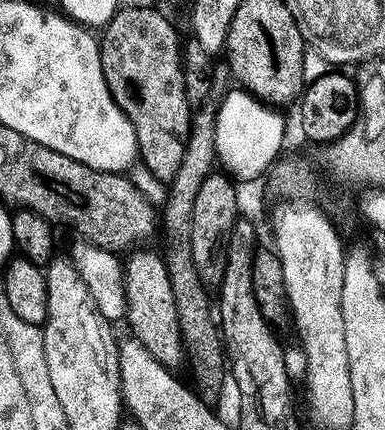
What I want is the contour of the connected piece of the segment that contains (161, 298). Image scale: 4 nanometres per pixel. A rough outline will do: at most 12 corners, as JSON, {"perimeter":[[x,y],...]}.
{"perimeter":[[139,248],[125,262],[134,341],[164,364],[181,356],[164,259]]}

